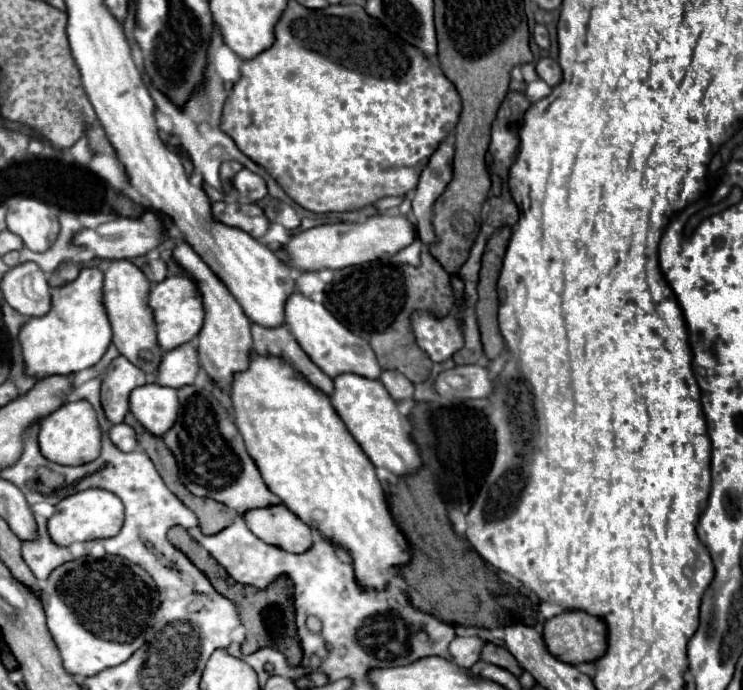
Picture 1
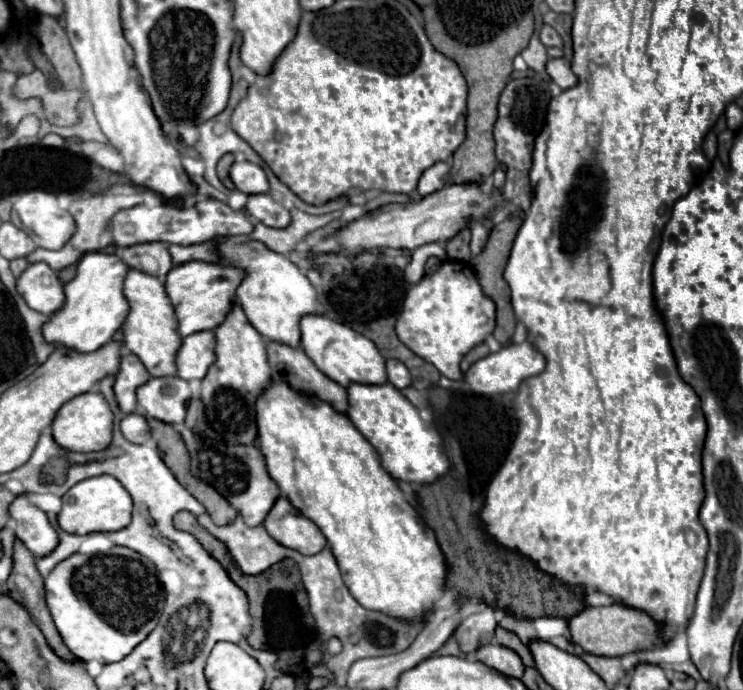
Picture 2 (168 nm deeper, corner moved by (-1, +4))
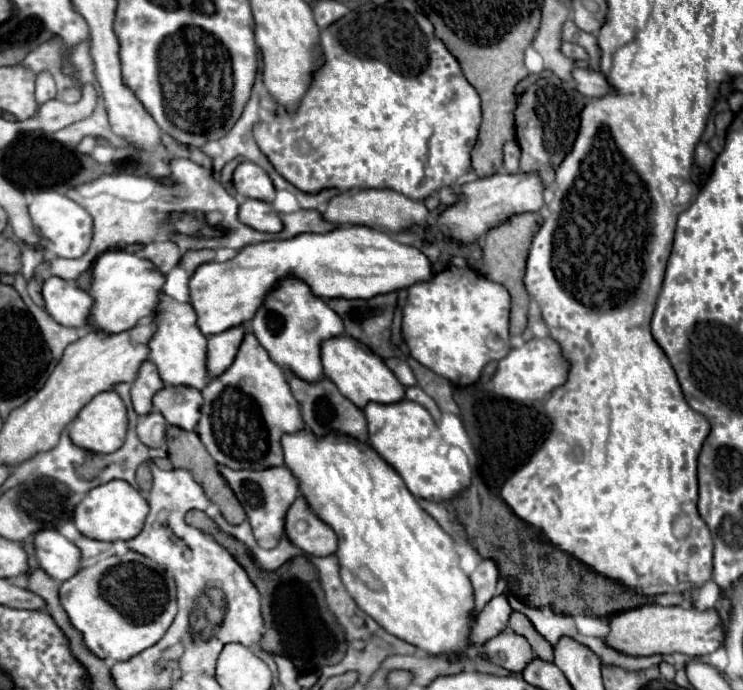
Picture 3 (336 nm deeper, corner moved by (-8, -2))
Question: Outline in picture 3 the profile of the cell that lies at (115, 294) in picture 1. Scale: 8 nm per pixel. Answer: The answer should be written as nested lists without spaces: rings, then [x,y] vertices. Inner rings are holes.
[[[159,295],[157,315],[155,315],[155,333],[149,339],[149,361],[155,363],[159,377],[165,385],[187,385],[203,389],[207,385],[207,375],[203,375],[203,359],[207,355],[207,337],[199,335],[195,327],[195,311],[189,303],[179,303],[169,295]]]

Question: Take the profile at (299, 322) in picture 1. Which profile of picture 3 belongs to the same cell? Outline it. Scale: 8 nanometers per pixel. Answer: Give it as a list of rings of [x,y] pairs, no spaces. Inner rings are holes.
[[[345,333],[325,339],[321,343],[321,361],[323,361],[323,373],[357,407],[365,407],[369,401],[397,403],[405,397],[405,387],[395,379],[393,371],[385,365],[385,361],[379,355],[375,355],[367,345],[363,345],[361,341],[345,335]]]

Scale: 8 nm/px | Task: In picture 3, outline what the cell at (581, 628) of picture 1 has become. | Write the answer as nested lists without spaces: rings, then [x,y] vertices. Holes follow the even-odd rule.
[[[641,605],[609,619],[609,635],[605,643],[623,655],[645,657],[645,655],[669,655],[683,653],[689,657],[713,653],[723,645],[725,629],[715,609],[697,611],[695,607],[661,607],[661,605]]]

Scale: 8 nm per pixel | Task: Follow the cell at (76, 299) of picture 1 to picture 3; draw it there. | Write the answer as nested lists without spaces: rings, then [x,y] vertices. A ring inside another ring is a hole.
[[[105,251],[93,265],[93,281],[89,289],[89,295],[93,297],[93,307],[87,329],[103,331],[107,335],[133,329],[141,319],[155,313],[163,283],[165,277],[155,271],[155,265],[151,261],[127,251]]]

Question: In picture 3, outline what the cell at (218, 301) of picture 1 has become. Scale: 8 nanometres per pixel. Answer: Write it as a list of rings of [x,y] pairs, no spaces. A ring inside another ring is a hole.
[[[251,331],[245,333],[233,365],[223,375],[211,379],[201,393],[203,393],[203,407],[201,407],[201,419],[197,425],[197,435],[207,447],[209,455],[219,465],[227,465],[231,469],[267,469],[267,467],[283,465],[283,451],[279,443],[281,435],[295,433],[305,427],[299,415],[299,405],[291,395],[283,369],[267,355],[263,345],[255,339]]]

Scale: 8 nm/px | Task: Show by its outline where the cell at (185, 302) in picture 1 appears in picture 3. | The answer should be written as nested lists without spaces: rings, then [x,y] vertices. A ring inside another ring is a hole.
[[[353,225],[353,227],[339,227],[323,235],[315,233],[303,233],[285,241],[267,241],[257,243],[241,249],[233,259],[225,263],[203,263],[195,269],[193,277],[189,279],[189,293],[191,293],[191,305],[197,313],[197,327],[203,335],[215,335],[223,333],[231,327],[245,325],[253,319],[259,303],[263,303],[263,295],[271,291],[281,277],[297,277],[305,281],[311,291],[317,297],[343,297],[343,299],[369,299],[379,293],[389,293],[395,289],[405,289],[411,283],[427,281],[431,279],[431,263],[427,257],[411,245],[401,245],[395,239],[391,239],[385,233],[379,233],[365,225]]]

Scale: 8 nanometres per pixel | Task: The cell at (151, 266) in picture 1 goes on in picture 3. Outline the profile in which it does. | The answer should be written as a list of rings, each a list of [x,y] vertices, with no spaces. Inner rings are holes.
[[[163,241],[163,243],[149,243],[139,251],[141,257],[149,259],[159,273],[167,275],[173,267],[177,267],[177,263],[181,261],[181,253],[179,247],[173,241]]]

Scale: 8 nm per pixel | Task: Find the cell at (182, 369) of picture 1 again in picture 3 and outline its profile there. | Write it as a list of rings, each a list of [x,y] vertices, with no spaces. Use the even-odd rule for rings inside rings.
[[[233,327],[207,339],[207,375],[211,379],[221,375],[233,363],[239,343],[243,341],[243,335],[243,327]]]

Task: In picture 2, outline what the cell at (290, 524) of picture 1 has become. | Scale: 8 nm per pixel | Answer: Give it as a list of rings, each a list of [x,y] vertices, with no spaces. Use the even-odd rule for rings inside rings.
[[[280,497],[270,509],[266,531],[284,547],[300,551],[302,555],[316,555],[326,547],[326,537],[316,529],[314,521],[308,521],[286,497]]]

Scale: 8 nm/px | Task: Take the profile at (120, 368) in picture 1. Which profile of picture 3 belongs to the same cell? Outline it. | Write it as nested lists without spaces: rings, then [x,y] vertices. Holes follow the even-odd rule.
[[[145,361],[139,367],[137,379],[131,383],[131,401],[137,415],[147,415],[153,411],[151,397],[163,387],[163,381],[151,361]]]

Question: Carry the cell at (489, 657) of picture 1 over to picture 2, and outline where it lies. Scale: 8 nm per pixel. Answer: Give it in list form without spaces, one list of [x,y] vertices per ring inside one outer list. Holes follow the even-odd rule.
[[[496,627],[496,637],[494,637],[494,641],[500,643],[500,645],[506,645],[506,647],[510,647],[510,649],[514,649],[514,651],[522,657],[522,661],[524,661],[526,667],[532,667],[532,665],[534,665],[534,657],[532,657],[532,653],[530,653],[528,645],[524,645],[524,643],[516,637],[516,633],[506,631],[506,629],[502,629],[502,627]]]

